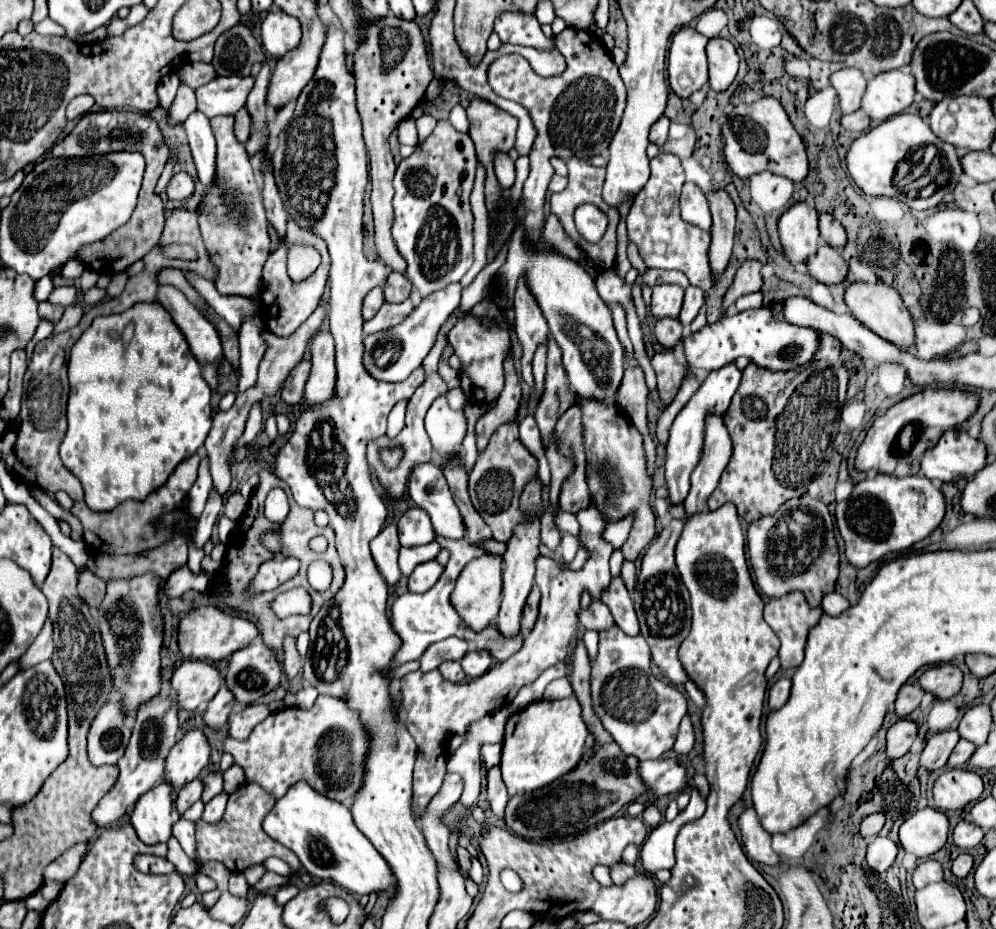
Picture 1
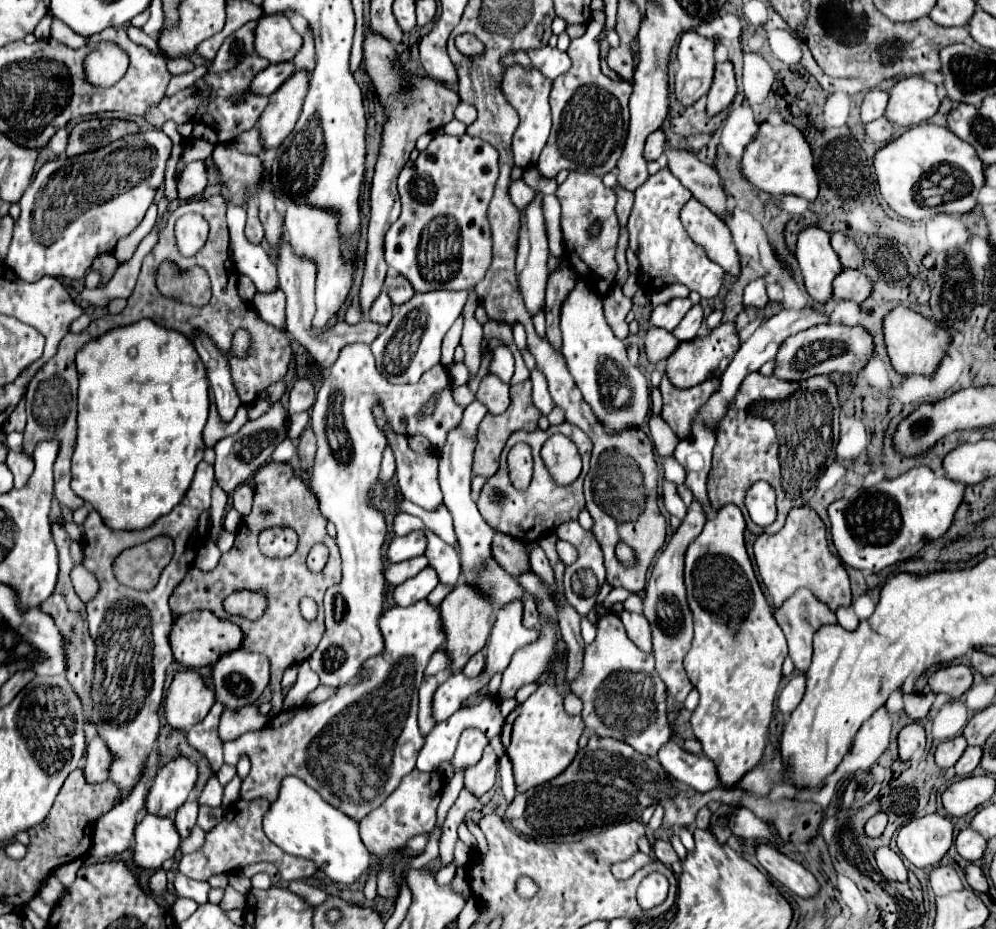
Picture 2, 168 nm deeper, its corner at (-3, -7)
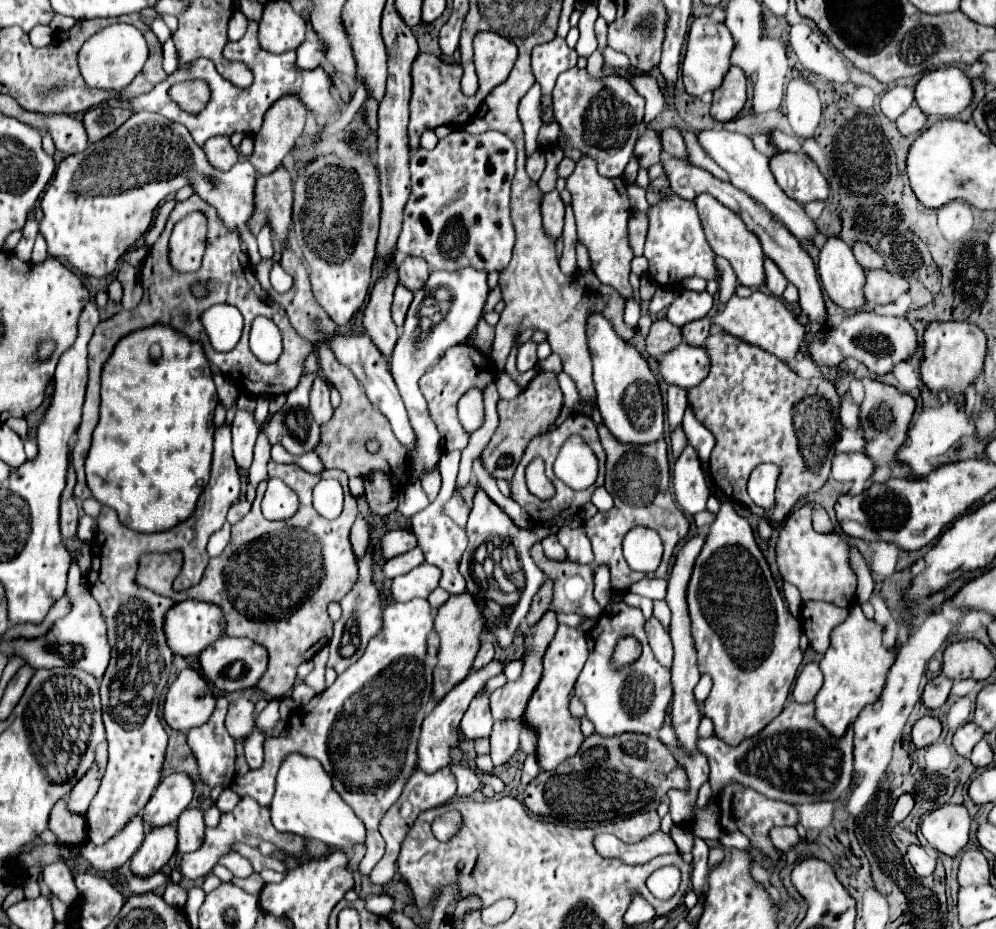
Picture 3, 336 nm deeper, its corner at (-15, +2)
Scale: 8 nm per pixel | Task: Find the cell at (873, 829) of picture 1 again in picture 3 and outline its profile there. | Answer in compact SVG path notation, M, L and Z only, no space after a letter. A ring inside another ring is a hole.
M911 794L899 796L899 800L897 800L895 808L893 808L893 818L895 818L897 822L903 822L903 820L909 816L909 812L913 810L913 806L915 806L915 798L913 798Z

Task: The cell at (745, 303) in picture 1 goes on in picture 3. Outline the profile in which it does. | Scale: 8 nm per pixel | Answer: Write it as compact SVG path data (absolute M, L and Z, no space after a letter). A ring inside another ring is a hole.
M765 260L765 272L767 272L767 290L779 298L789 284L787 278L783 276L783 272L779 270L779 266L773 260Z

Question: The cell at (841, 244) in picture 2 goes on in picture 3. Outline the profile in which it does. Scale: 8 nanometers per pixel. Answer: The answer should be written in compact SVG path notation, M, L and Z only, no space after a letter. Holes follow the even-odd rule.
M857 242L853 246L853 254L865 270L881 270L883 268L883 258L865 242Z

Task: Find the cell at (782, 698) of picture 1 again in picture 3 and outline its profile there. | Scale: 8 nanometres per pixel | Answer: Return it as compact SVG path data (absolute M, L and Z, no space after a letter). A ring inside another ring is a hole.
M815 662L807 664L795 680L793 700L795 702L813 702L817 692L821 690L821 686L823 686L823 674L821 674L819 666Z

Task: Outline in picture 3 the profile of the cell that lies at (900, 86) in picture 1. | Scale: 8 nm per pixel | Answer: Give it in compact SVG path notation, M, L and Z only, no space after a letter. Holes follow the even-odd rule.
M937 68L915 86L915 102L927 116L957 118L973 102L973 86L961 68Z

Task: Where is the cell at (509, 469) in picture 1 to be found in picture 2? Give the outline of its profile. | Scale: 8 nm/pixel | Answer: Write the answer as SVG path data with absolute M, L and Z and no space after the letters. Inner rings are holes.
M561 423L561 425L555 425L555 427L549 427L545 431L537 429L533 433L527 433L527 431L515 431L509 439L507 439L507 445L503 447L501 451L501 465L499 465L499 471L489 477L481 489L481 495L477 499L477 507L479 507L479 513L483 515L483 519L487 521L487 525L491 525L495 531L501 531L501 533L507 533L507 535L513 535L515 539L523 541L523 543L533 543L535 539L539 539L545 531L553 531L557 529L563 521L573 521L577 519L577 515L581 513L581 509L585 509L585 497L583 497L583 477L587 473L587 467L589 467L589 455L591 455L591 441L589 437L575 425L571 423ZM553 433L565 433L567 437L571 439L581 439L581 457L583 457L583 471L581 471L581 479L573 481L571 485L567 487L561 487L561 485L555 485L553 477L549 475L543 459L539 457L539 451L543 447L543 443L553 435ZM519 441L525 441L531 445L533 449L533 461L535 461L535 473L533 473L533 479L531 479L531 485L525 489L525 491L519 491L515 489L511 483L509 483L509 475L507 475L507 453L509 449L519 443Z

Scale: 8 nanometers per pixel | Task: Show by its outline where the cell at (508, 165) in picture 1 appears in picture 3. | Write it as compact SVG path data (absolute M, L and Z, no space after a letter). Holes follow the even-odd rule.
M553 190L543 196L543 228L545 234L557 242L563 234L563 218L565 218L565 204L559 198L559 192Z

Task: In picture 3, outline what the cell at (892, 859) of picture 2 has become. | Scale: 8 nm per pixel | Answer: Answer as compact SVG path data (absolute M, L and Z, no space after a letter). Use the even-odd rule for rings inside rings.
M919 844L917 846L909 846L907 856L909 856L909 860L911 860L911 864L913 864L913 868L915 868L915 872L919 876L929 876L935 870L935 866L937 866L937 852L931 850L931 854L929 854Z

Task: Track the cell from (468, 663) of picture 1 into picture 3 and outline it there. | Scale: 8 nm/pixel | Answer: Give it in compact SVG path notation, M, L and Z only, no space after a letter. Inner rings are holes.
M483 642L477 656L475 656L475 660L473 660L473 670L479 670L479 668L487 666L493 660L493 652L495 652L493 642Z

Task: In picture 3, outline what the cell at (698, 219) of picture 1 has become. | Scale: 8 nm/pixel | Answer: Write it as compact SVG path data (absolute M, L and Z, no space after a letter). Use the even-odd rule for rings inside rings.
M699 194L695 198L695 204L697 204L697 210L699 210L699 218L701 218L701 224L703 224L703 230L705 230L709 246L713 248L713 252L717 256L723 256L723 258L727 258L731 262L731 266L733 266L733 270L737 274L739 284L755 288L755 290L761 288L761 286L765 286L765 270L763 270L765 254L763 254L761 242L745 226L745 222L741 220L741 216L737 216L735 212L731 212L727 206L719 204L711 194Z

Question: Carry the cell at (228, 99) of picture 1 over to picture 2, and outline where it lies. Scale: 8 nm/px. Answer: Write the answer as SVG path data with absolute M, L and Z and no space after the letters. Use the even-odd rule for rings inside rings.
M277 63L277 65L269 65L267 69L259 71L253 81L251 81L251 87L249 91L255 93L255 95L271 95L275 89L279 89L279 85L295 71L293 63Z

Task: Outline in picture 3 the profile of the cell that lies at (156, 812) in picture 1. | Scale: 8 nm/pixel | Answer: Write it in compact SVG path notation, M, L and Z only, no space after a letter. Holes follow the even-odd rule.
M161 828L159 832L149 832L141 844L141 848L131 858L131 874L147 878L163 870L169 858L177 848L177 832L175 828Z

